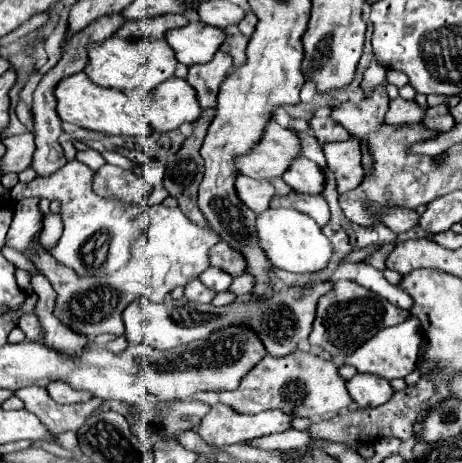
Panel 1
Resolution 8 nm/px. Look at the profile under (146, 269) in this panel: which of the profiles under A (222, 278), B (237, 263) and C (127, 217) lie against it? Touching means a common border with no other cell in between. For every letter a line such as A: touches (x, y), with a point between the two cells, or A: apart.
A: touches (203, 271)
B: touches (209, 250)
C: touches (76, 271)

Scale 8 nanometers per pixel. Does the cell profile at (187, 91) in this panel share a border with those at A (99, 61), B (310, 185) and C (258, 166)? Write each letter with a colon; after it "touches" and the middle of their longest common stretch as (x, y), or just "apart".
A: touches (161, 83)
B: apart
C: apart

